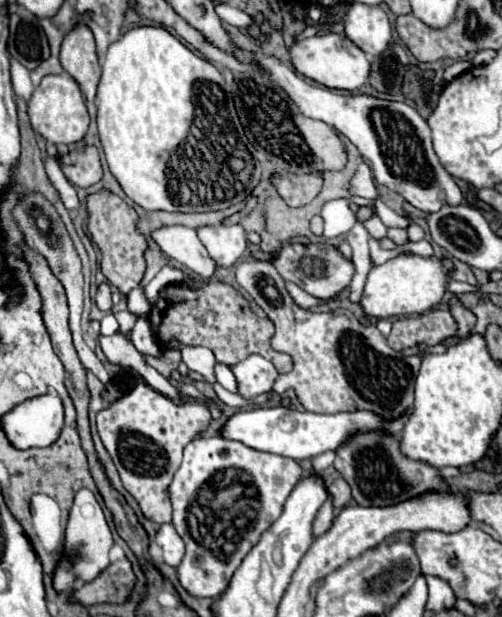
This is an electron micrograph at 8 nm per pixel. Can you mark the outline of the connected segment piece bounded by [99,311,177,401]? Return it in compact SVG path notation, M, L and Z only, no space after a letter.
M121 311L115 315L121 329L119 333L111 335L111 337L105 337L105 335L99 335L99 345L101 345L101 351L105 353L107 361L113 363L113 365L119 365L119 367L129 367L133 371L137 371L153 389L157 389L159 393L171 397L177 401L177 389L157 371L153 369L145 359L143 355L135 349L133 343L129 343L125 339L125 335L131 331L131 327L135 325L135 321L139 319L139 315L131 313L131 311Z

